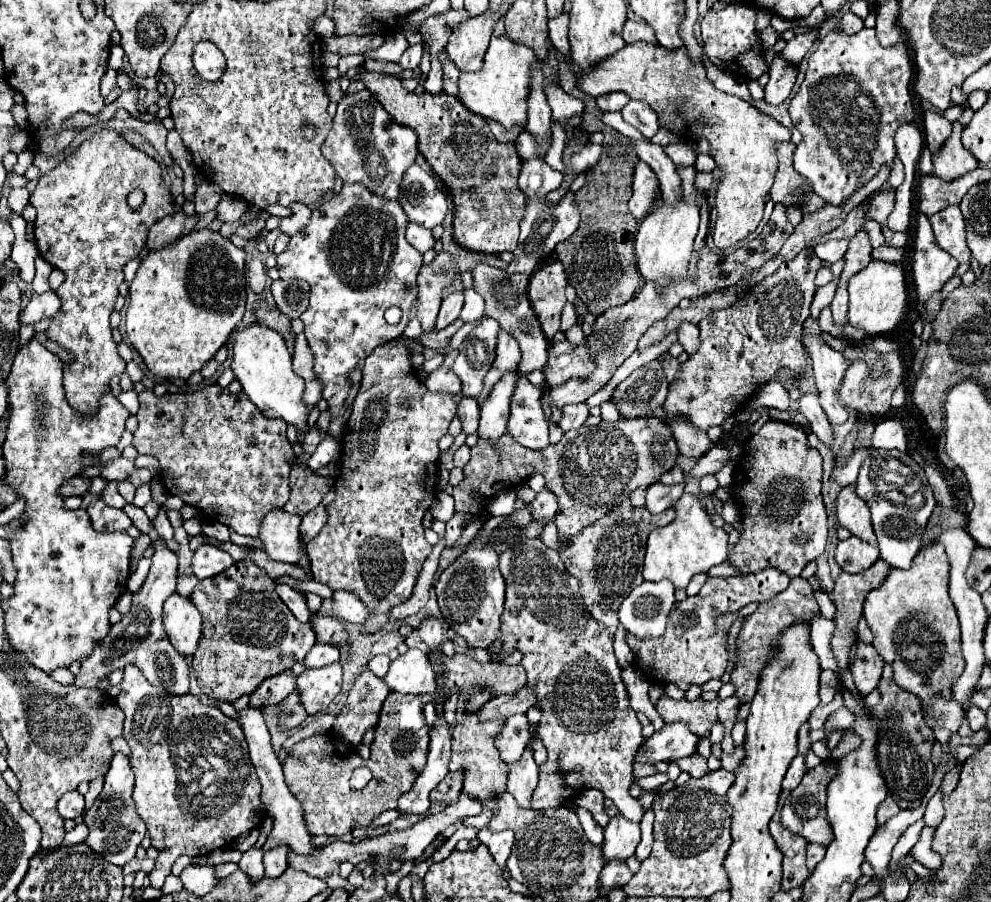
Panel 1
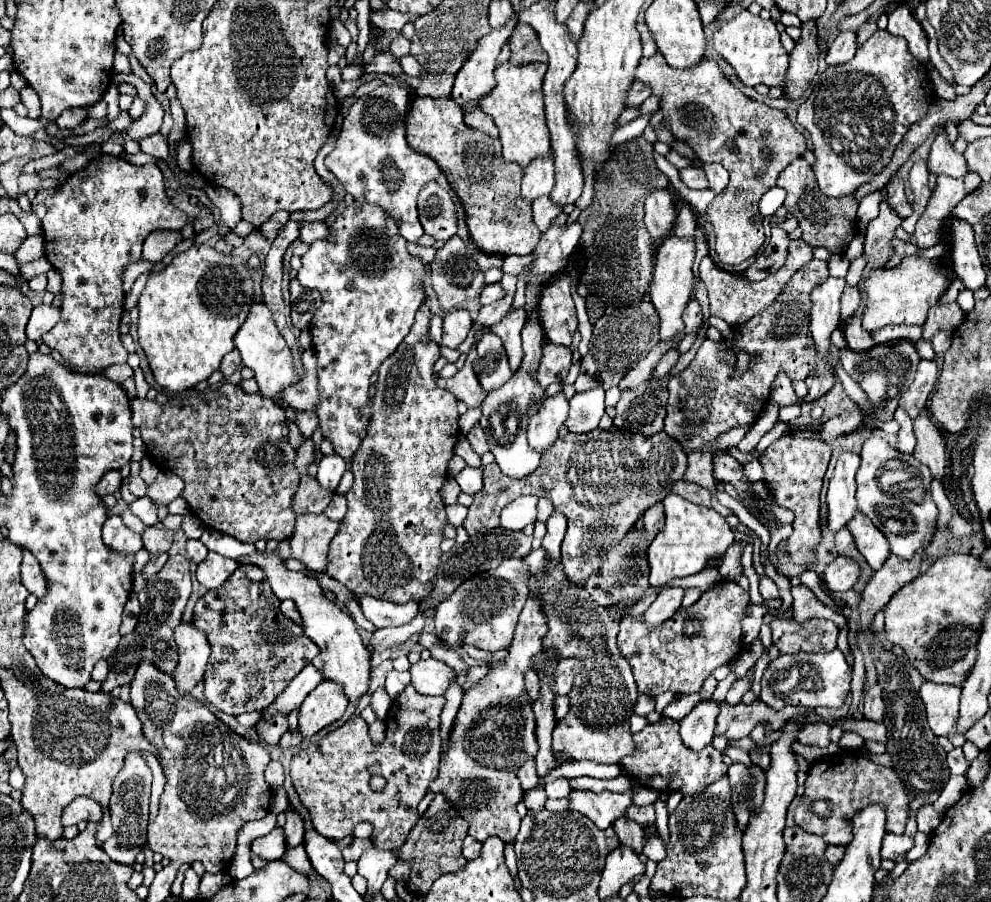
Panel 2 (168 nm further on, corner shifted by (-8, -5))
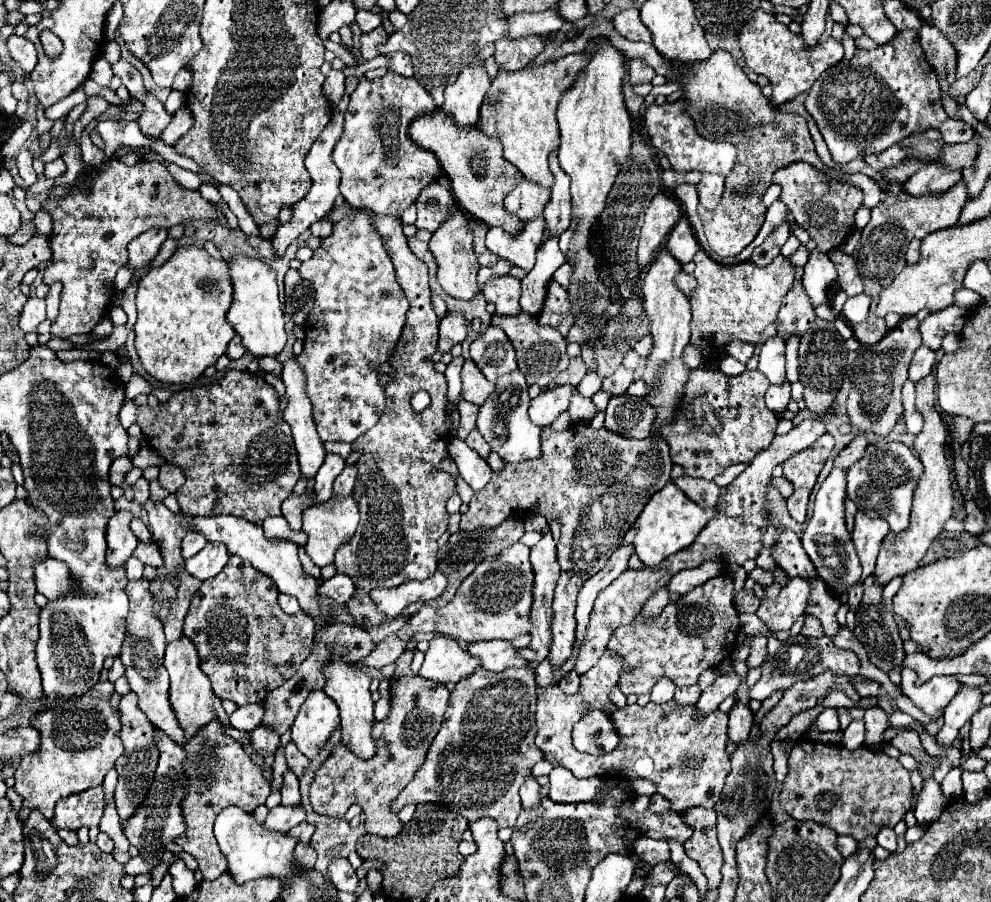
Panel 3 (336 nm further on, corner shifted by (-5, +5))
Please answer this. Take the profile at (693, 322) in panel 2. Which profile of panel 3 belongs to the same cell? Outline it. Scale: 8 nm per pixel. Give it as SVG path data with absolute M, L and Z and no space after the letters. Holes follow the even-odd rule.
M680 271L680 273L676 275L676 285L678 285L686 295L690 295L690 293L696 289L696 279L694 279L694 275Z

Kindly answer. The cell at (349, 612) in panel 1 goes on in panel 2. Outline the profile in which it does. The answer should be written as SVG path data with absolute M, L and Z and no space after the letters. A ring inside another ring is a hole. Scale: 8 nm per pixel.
M357 597L359 607L363 611L363 615L377 627L389 627L389 625L405 625L409 623L415 613L419 611L417 603L407 603L407 605L397 605L397 603L389 603L389 601L379 601L375 597Z

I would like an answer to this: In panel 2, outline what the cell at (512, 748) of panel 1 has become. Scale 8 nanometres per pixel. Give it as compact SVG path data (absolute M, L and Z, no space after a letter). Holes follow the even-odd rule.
M527 759L527 763L523 763L523 767L519 767L517 777L521 781L521 789L529 791L537 785L537 773L535 773L535 761Z

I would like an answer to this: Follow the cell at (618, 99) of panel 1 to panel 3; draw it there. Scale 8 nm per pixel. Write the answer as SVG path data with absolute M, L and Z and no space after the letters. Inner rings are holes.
M632 59L630 61L630 83L646 83L646 81L652 81L654 79L654 69L650 65L646 65L642 59Z

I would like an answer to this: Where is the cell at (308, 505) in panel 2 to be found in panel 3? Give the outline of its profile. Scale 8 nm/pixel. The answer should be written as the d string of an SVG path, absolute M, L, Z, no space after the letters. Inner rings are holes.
M306 493L302 497L288 497L284 503L282 503L282 515L286 517L288 525L294 529L294 531L300 531L302 529L302 511L310 505L316 505L316 497L308 497Z

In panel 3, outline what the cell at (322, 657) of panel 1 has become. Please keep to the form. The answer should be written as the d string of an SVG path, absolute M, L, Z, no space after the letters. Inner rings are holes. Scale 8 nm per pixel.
M260 703L244 705L244 707L238 707L238 709L228 717L228 725L234 727L234 729L238 729L238 731L250 733L254 727L260 725L262 715L264 715L264 707L262 707Z

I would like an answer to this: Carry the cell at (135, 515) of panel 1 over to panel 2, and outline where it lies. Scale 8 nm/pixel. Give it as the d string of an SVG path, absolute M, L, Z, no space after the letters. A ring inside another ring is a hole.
M147 527L147 531L143 531L143 545L151 555L157 555L161 551L169 551L171 541L173 541L173 533L169 529Z

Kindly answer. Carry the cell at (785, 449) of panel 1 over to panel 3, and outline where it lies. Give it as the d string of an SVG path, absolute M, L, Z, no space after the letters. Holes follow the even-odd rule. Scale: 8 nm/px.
M824 433L820 439L814 441L814 445L810 445L808 449L800 451L798 455L782 463L784 477L794 485L794 495L788 499L788 511L798 523L802 523L806 517L810 491L826 459L830 457L832 447L834 447L834 437L830 433Z

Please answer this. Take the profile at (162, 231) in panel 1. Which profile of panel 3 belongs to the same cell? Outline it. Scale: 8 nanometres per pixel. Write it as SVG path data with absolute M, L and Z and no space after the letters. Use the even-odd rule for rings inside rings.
M148 229L140 237L136 237L128 245L128 253L130 253L128 267L132 271L136 271L136 269L148 265L158 255L160 245L166 241L166 237L168 237L168 231L166 229Z

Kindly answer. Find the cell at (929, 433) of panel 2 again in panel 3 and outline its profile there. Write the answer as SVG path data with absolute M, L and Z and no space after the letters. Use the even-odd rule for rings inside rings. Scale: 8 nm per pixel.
M926 375L916 383L916 407L924 415L924 427L916 435L914 441L914 451L918 453L924 473L918 479L916 491L914 491L914 505L912 505L912 515L910 515L910 525L904 529L904 533L888 533L882 541L878 563L874 575L882 585L886 585L890 579L904 575L908 571L914 571L918 567L918 561L926 555L930 543L936 539L936 535L944 529L944 523L952 515L952 505L954 505L954 489L952 489L952 469L950 469L950 459L946 455L946 425L936 411L934 405L934 389L936 389L936 379L934 375Z

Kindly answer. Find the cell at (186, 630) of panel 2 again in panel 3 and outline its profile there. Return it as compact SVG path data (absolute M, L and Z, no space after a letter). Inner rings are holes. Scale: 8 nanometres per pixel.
M182 637L174 643L170 643L166 647L164 667L170 673L170 689L168 689L170 705L176 713L180 727L186 731L188 737L194 737L212 719L216 719L216 709L212 707L214 693L212 693L212 687L210 687L210 679L200 669L200 659L198 659L198 651L196 651L194 643L188 637Z

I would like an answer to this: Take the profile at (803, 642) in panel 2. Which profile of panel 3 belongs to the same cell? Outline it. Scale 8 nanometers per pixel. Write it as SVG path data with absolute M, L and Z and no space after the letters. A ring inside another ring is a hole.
M806 615L802 633L804 633L804 637L822 637L822 635L824 635L820 621L818 621L816 617L812 617L812 615Z

